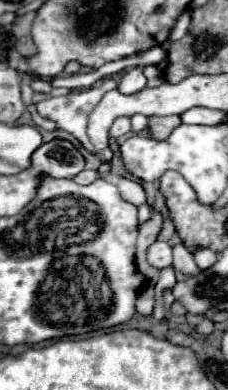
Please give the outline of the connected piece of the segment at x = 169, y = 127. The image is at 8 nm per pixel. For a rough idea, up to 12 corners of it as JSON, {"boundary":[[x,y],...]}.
{"boundary":[[179,115],[149,117],[149,133],[163,141],[181,125]]}

